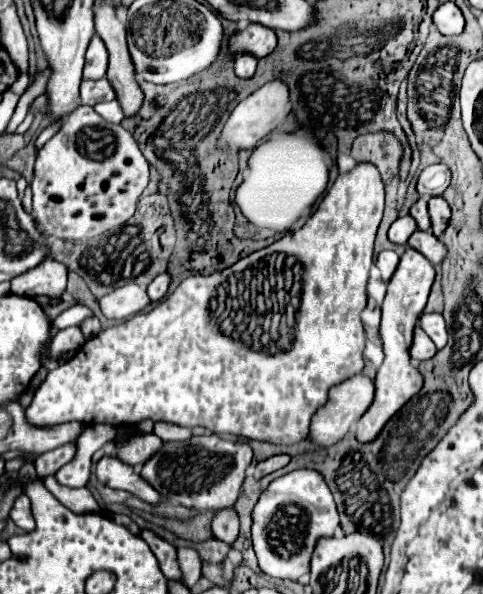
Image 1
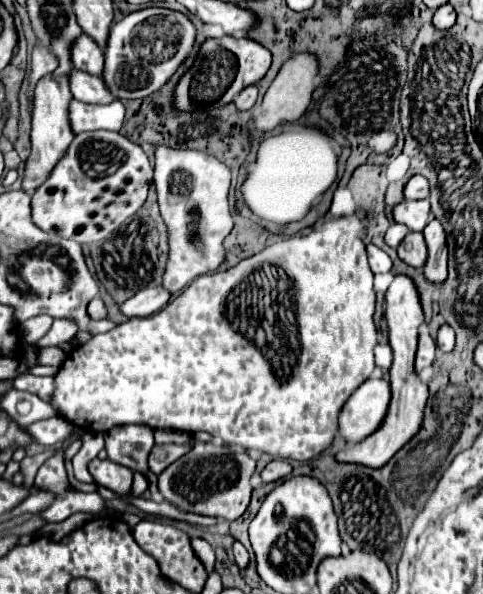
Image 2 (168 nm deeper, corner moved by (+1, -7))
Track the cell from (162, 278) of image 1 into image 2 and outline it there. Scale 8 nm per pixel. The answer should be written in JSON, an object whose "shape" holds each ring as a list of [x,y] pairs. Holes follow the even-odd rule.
{"shape":[[[157,146],[153,182],[157,186],[161,216],[169,228],[169,262],[163,274],[163,288],[175,294],[197,276],[217,270],[225,258],[221,242],[233,228],[227,204],[231,172],[223,162],[205,152]]]}

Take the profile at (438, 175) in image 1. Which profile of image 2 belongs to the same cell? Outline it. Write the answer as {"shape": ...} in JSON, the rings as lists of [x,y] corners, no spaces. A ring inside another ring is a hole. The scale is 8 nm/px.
{"shape":[[[413,176],[405,186],[405,198],[407,200],[423,200],[423,198],[427,198],[427,178]]]}

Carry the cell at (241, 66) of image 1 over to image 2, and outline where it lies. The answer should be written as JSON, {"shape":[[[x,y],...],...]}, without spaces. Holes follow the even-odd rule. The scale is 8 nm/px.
{"shape":[[[245,86],[237,96],[235,96],[235,104],[239,110],[249,110],[257,100],[257,86]]]}

